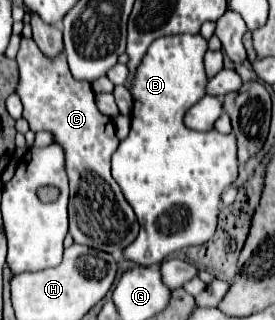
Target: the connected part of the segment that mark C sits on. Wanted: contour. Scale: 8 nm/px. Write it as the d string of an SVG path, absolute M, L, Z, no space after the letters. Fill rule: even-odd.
M23 39L17 63L17 95L23 101L23 117L29 121L33 131L51 131L55 141L61 143L67 153L65 169L71 187L69 233L81 245L121 255L121 251L137 237L139 223L119 185L111 177L111 155L119 147L113 121L99 113L91 85L87 81L73 79L65 55L47 59L33 39Z

